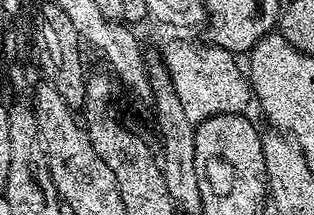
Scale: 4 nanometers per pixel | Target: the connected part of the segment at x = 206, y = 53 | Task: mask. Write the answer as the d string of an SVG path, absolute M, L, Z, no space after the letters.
M172 43L164 51L162 63L167 67L172 75L174 89L177 91L182 106L186 109L186 116L190 122L198 124L203 119L209 119L215 115L238 115L247 112L249 109L248 102L253 102L254 96L250 86L250 80L240 67L236 64L237 56L231 51L214 47L211 45L203 45L199 47L196 43Z

